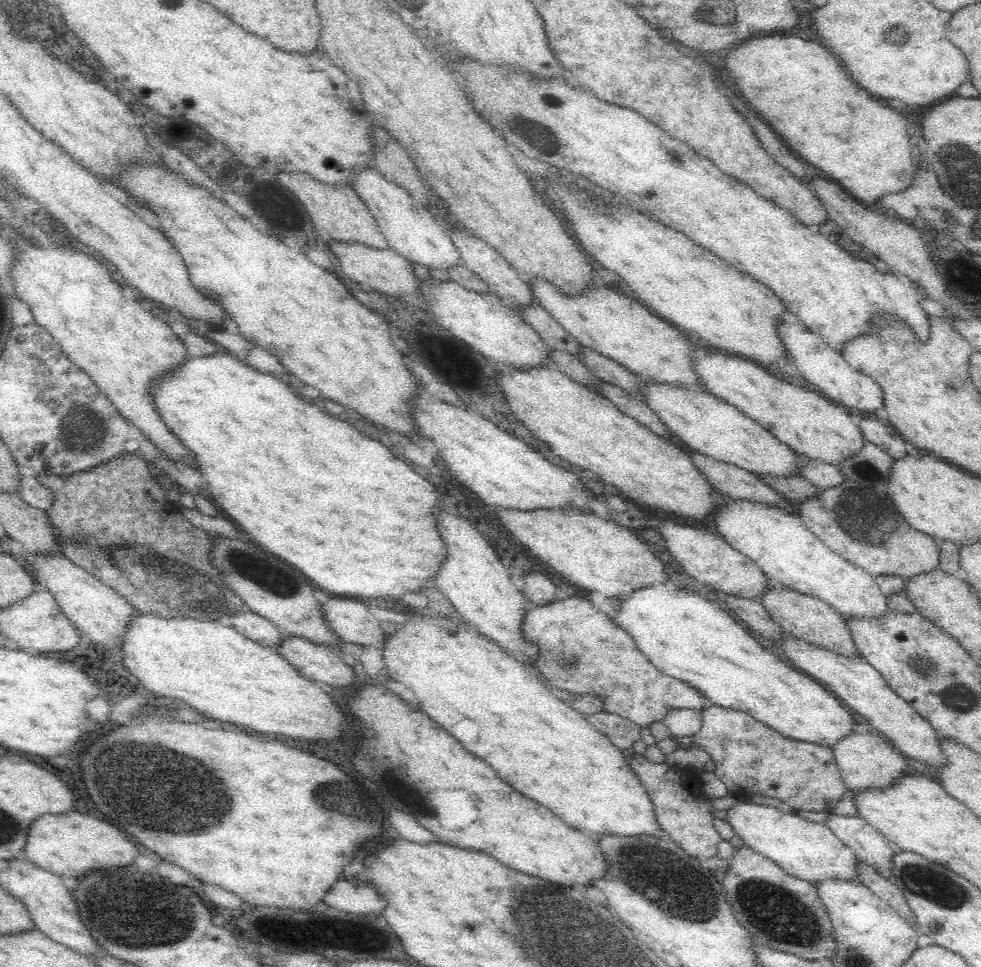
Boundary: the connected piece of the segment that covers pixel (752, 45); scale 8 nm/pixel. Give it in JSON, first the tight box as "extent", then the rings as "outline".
{"extent":[724,34,912,207],"outline":[[[782,34],[752,36],[726,50],[724,60],[749,106],[760,112],[779,138],[790,144],[788,147],[807,165],[840,182],[862,204],[876,207],[880,194],[898,192],[910,184],[912,170],[906,118],[852,82],[840,62],[822,44]]]}

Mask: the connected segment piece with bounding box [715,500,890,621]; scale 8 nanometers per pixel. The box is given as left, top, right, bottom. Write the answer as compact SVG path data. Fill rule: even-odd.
M736 500L715 518L715 526L736 550L748 555L775 586L818 598L848 619L878 621L890 613L887 596L875 578L830 550L798 515Z

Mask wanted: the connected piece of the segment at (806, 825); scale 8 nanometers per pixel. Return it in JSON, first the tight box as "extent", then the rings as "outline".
{"extent":[726,803,862,883],"outline":[[[733,803],[728,810],[726,822],[729,822],[735,831],[744,840],[744,846],[760,851],[764,856],[771,858],[778,866],[781,866],[788,874],[796,878],[802,878],[812,883],[822,881],[854,881],[862,882],[862,862],[857,854],[843,840],[834,834],[834,831],[826,824],[804,820],[794,813],[784,813],[770,805],[750,803]]]}

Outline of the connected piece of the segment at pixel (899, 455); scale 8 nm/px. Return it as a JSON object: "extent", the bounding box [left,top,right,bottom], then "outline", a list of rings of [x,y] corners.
{"extent":[860,416,916,461],"outline":[[[865,416],[861,420],[860,428],[868,441],[888,450],[898,461],[916,452],[915,447],[891,424],[882,424],[874,417]]]}

